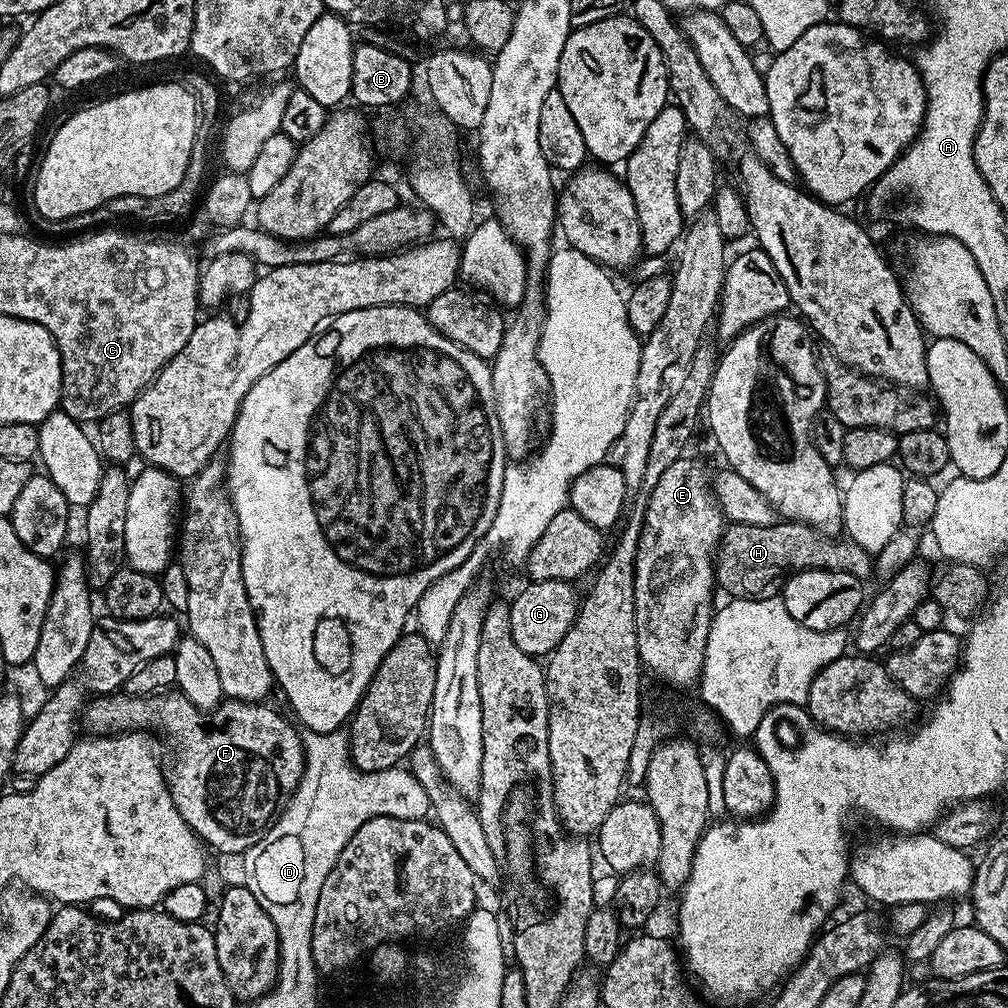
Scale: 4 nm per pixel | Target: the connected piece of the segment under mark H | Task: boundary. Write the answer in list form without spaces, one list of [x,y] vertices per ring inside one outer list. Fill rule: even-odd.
[[[780,520],[770,526],[727,525],[714,558],[717,587],[735,599],[771,595],[777,579],[778,582],[785,574],[806,569],[834,569],[854,574],[864,582],[873,575],[874,556],[845,537],[819,531],[809,524]]]

